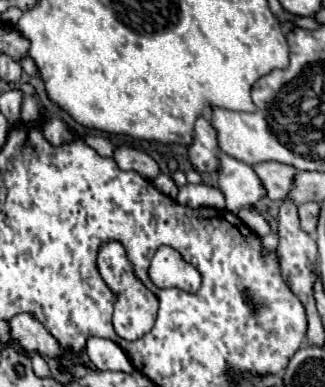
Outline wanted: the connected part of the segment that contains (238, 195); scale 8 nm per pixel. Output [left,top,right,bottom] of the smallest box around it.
[218,153,266,213]

